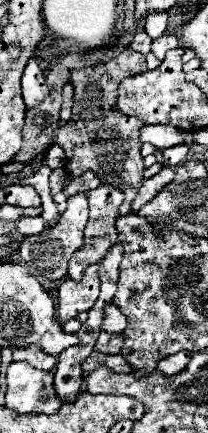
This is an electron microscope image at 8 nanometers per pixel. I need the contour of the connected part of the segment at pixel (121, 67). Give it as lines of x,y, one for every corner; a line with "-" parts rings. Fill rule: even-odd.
125,49
107,63
97,63
91,67
75,69
71,71
71,85
75,89
73,95
73,115
71,119
57,129
57,145
63,147
67,155
67,173
77,177
83,175
85,171
93,171
101,177
103,183
119,183
125,201
123,203
133,203
141,183
143,183
143,157
139,153
141,143
139,143
139,129
141,121
131,119
119,111
115,111
115,101
117,101
117,87
125,77
131,77
135,73
147,71
145,65
145,55

